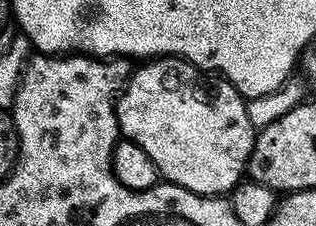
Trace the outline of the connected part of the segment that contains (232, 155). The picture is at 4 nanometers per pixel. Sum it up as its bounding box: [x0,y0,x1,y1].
[116,57,256,197]

